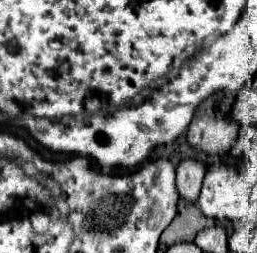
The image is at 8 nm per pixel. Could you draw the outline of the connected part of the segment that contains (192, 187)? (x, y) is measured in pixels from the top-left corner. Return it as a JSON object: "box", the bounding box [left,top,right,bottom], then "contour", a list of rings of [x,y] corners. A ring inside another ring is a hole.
{"box":[176,157,206,201],"contour":[[[184,157],[180,161],[178,171],[176,171],[176,187],[178,187],[180,197],[184,197],[188,201],[198,199],[200,185],[202,185],[202,179],[204,179],[204,171],[206,171],[206,167],[198,159]]]}

